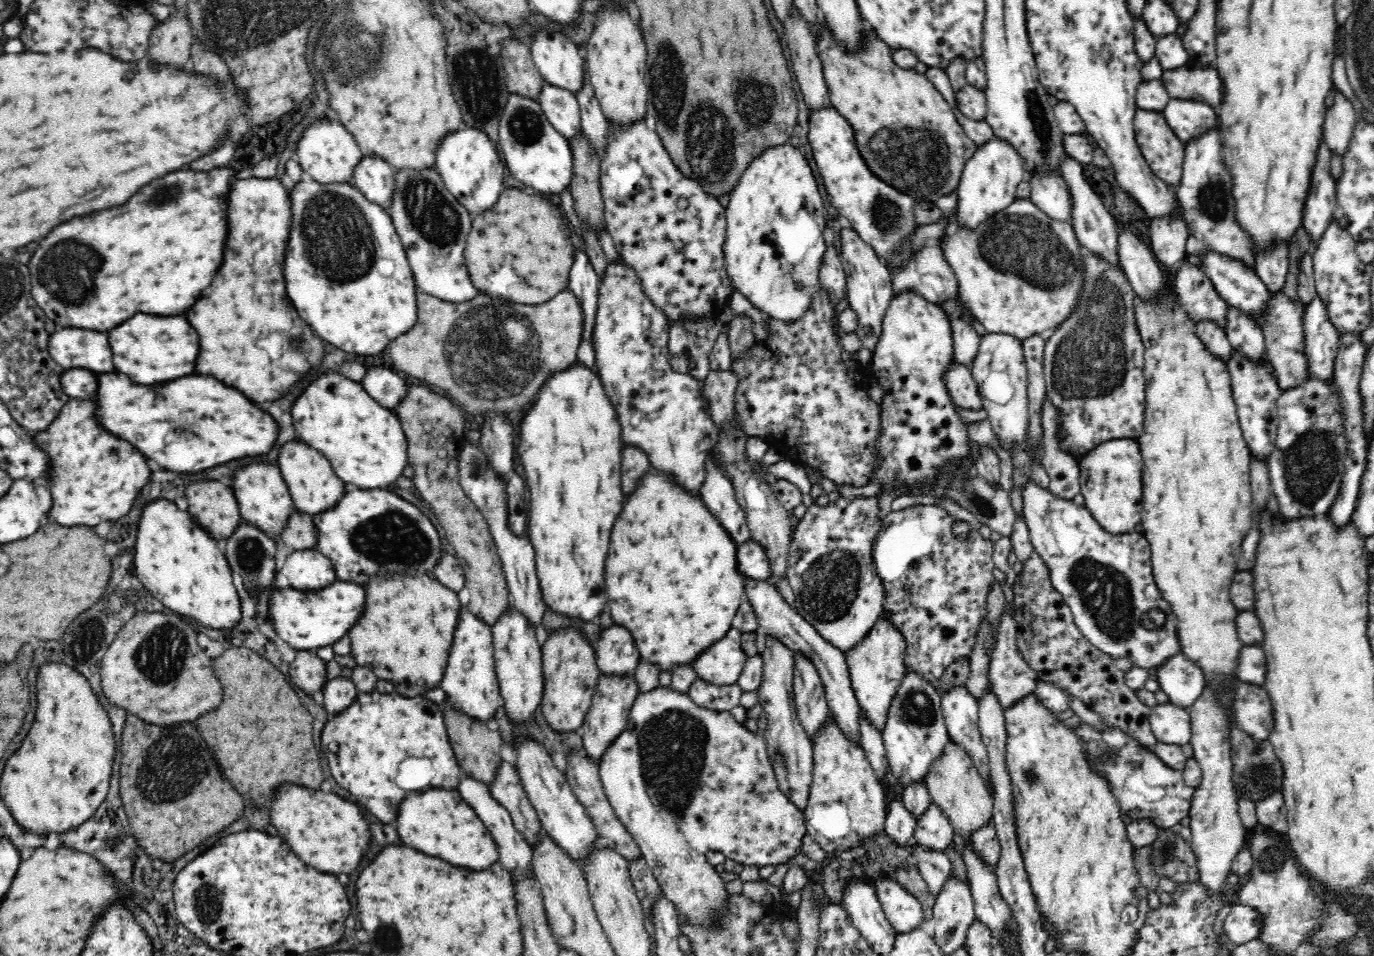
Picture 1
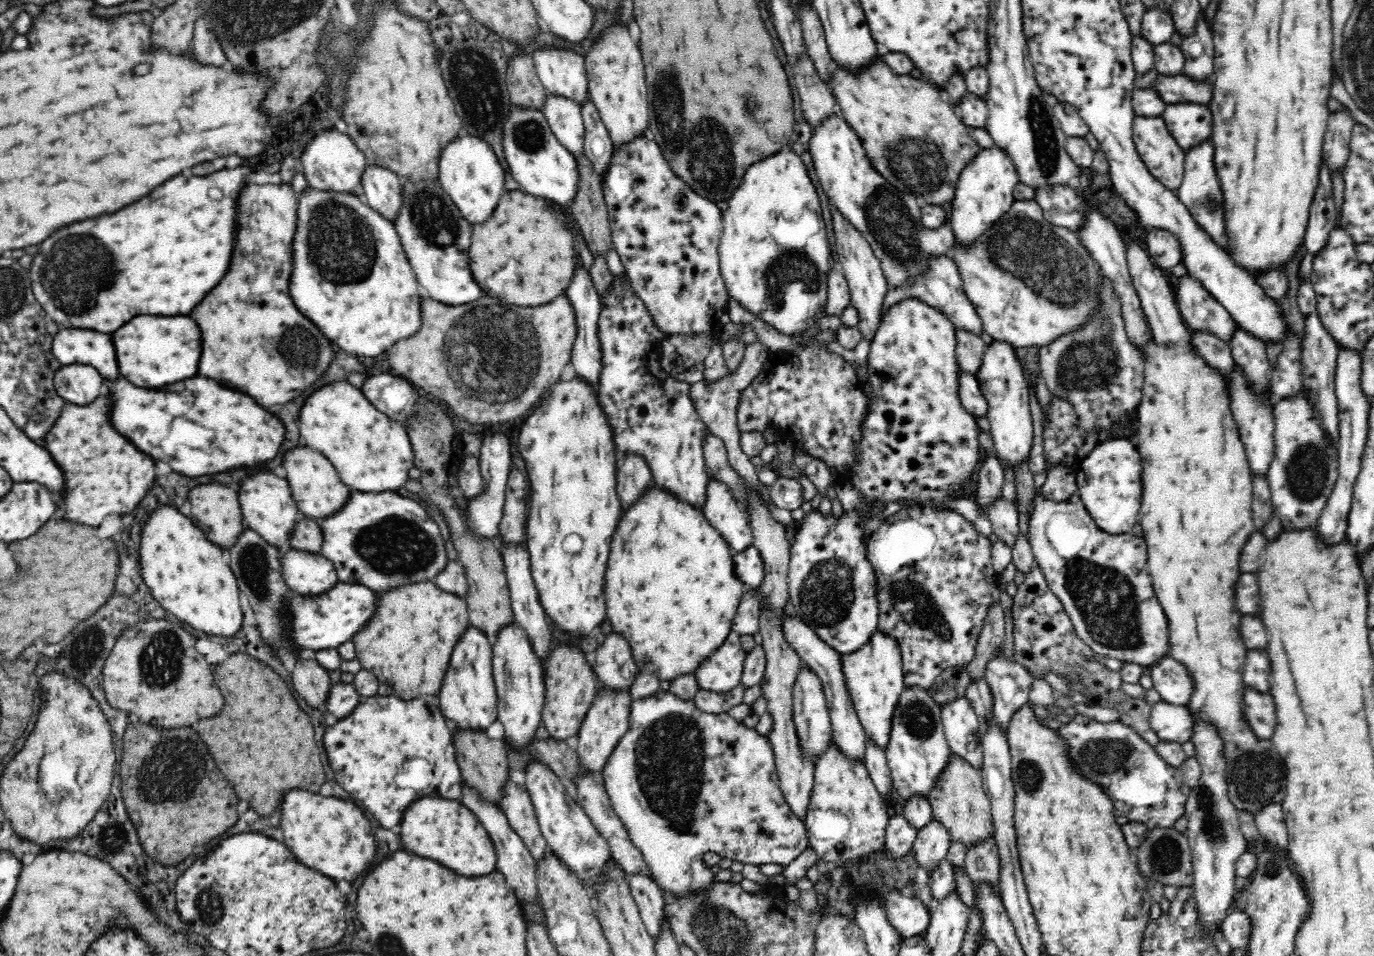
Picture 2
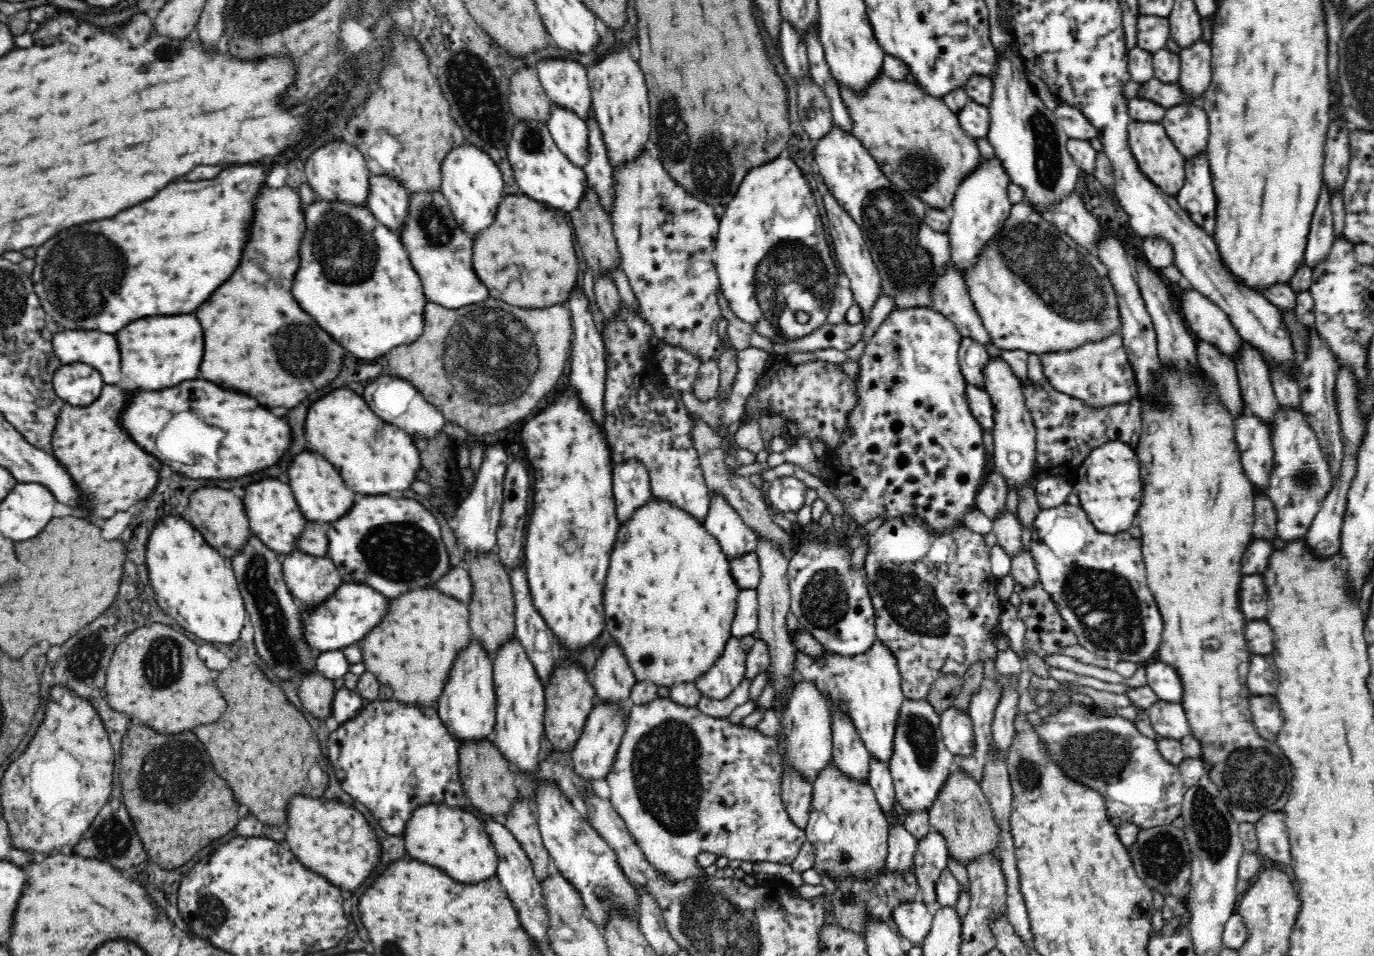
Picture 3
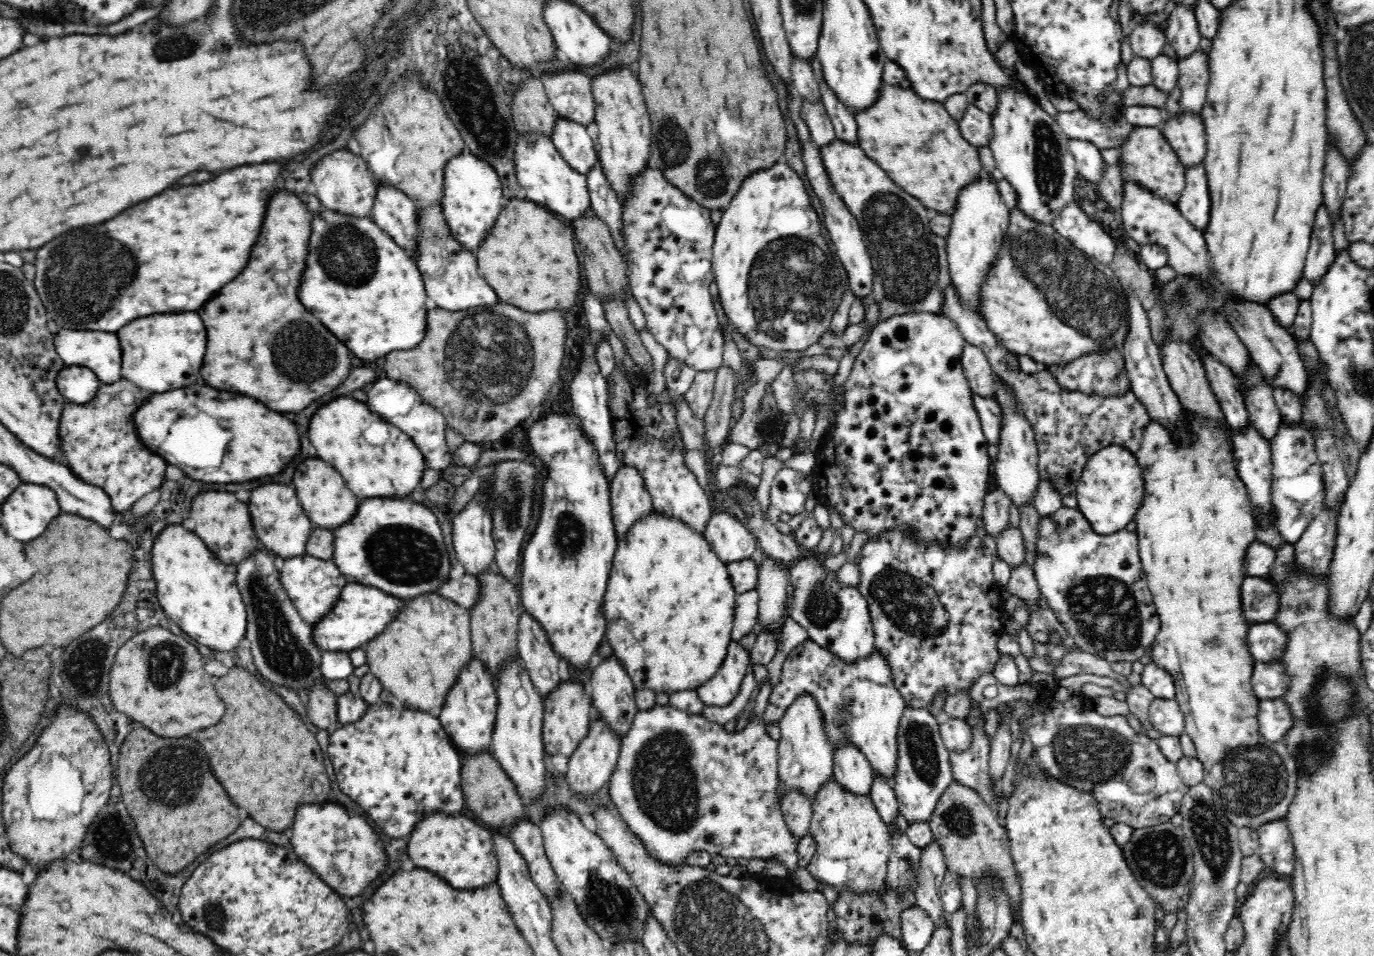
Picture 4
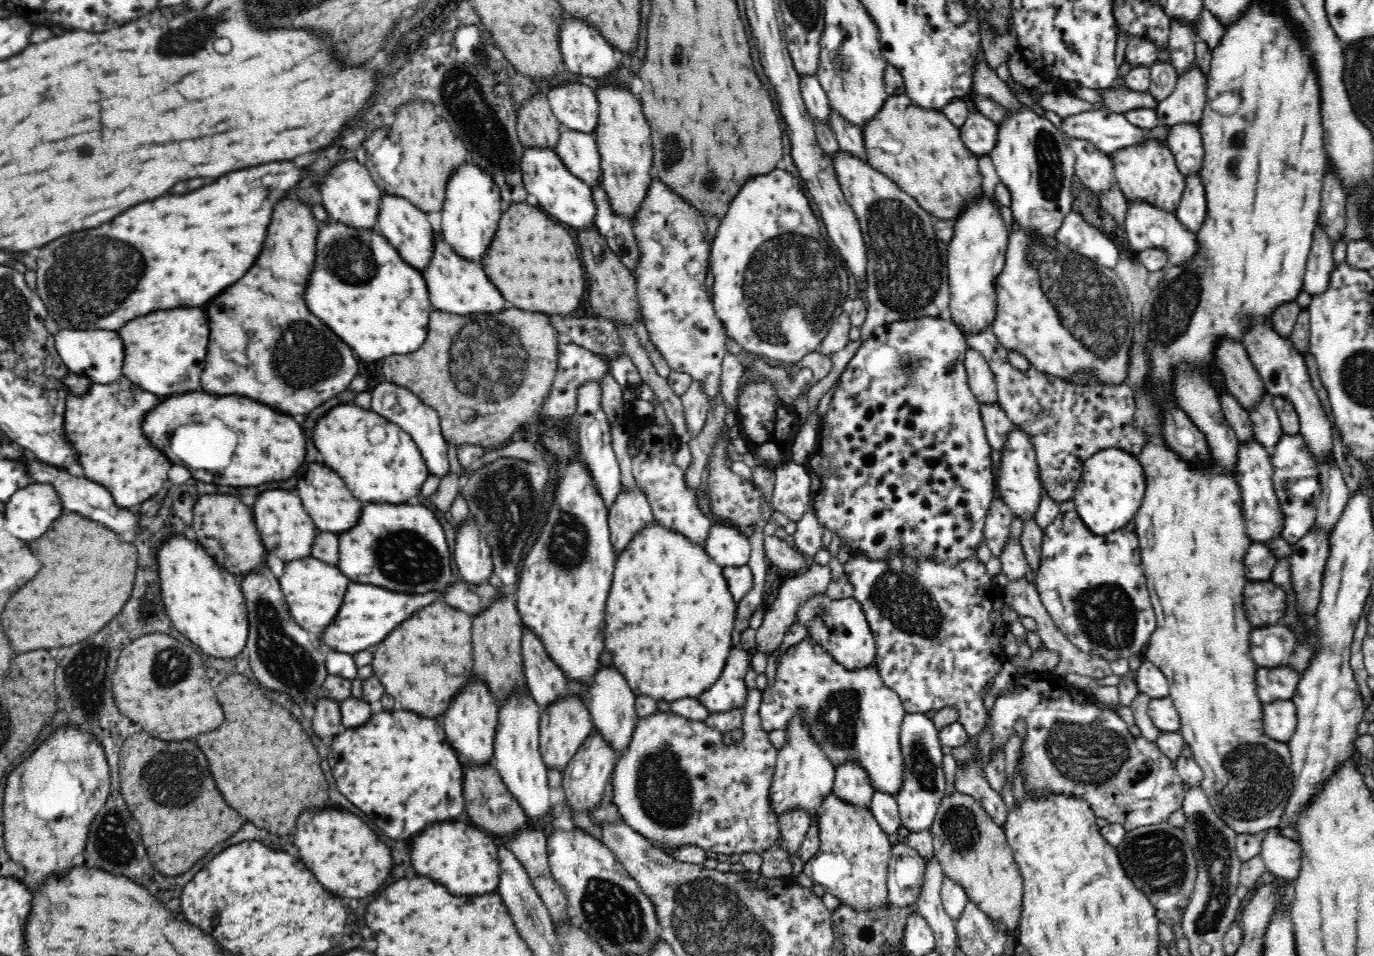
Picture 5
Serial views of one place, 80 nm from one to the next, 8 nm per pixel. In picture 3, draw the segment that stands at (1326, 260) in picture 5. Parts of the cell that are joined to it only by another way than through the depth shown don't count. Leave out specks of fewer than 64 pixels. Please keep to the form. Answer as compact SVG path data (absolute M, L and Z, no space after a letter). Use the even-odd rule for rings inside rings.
M1323 185L1318 204L1314 210L1309 230L1304 262L1308 269L1313 270L1327 259L1328 253L1334 244L1334 226L1331 198L1326 185Z

